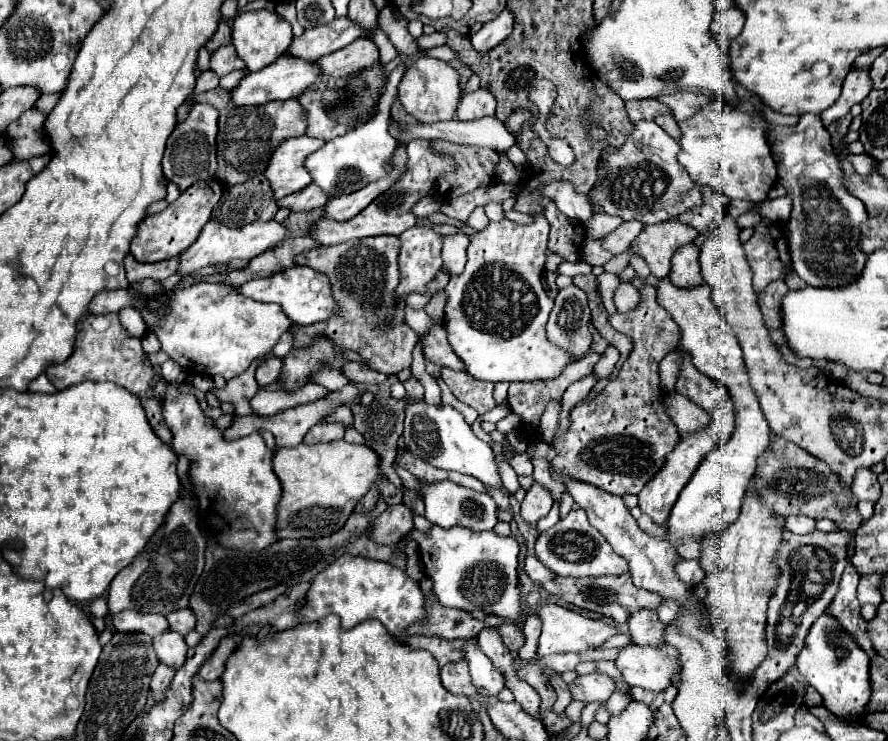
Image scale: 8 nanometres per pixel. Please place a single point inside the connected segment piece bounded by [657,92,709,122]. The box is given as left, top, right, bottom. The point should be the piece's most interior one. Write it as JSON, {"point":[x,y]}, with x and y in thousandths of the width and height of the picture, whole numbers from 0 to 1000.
{"point":[769,142]}

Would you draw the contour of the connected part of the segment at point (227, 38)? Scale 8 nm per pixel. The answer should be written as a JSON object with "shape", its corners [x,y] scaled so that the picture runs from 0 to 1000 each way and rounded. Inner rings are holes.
{"shape":[[[249,27],[244,43],[238,49],[238,54],[231,59],[231,65],[233,65],[235,70],[242,70],[247,62],[253,62],[253,59],[258,59],[258,57],[260,57],[260,38],[253,32],[253,27]]]}

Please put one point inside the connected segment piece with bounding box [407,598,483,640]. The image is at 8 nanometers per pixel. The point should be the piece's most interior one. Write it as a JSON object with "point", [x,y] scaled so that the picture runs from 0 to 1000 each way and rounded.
{"point":[506,841]}

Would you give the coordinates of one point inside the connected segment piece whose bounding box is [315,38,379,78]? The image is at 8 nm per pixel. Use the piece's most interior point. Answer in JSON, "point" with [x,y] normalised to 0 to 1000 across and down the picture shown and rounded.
{"point":[384,84]}

